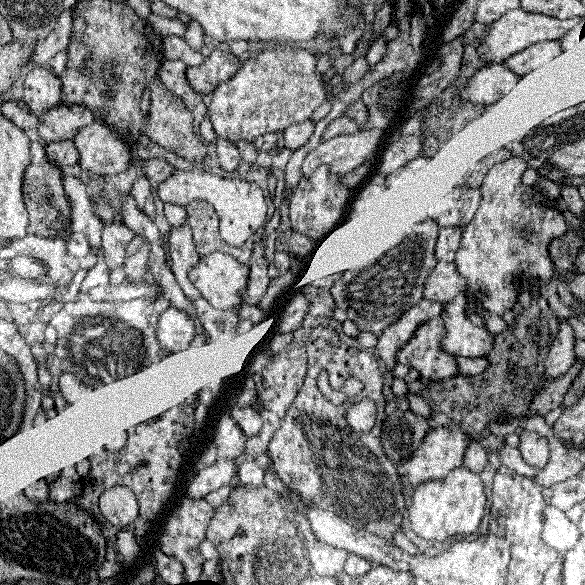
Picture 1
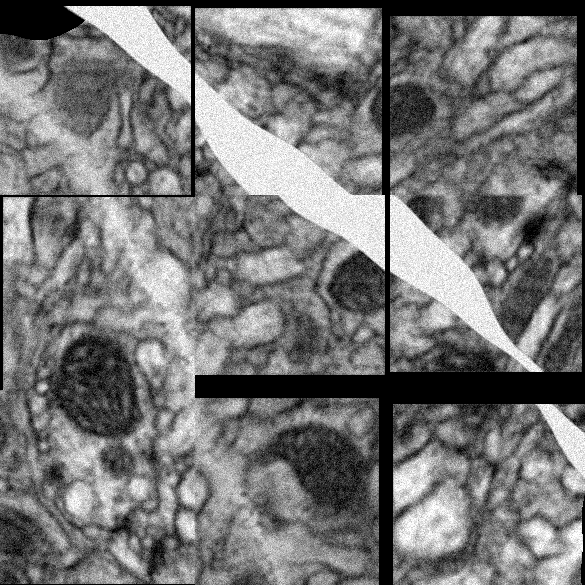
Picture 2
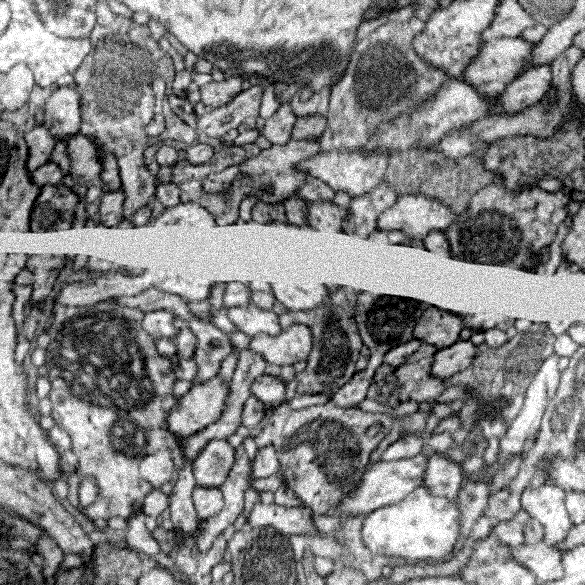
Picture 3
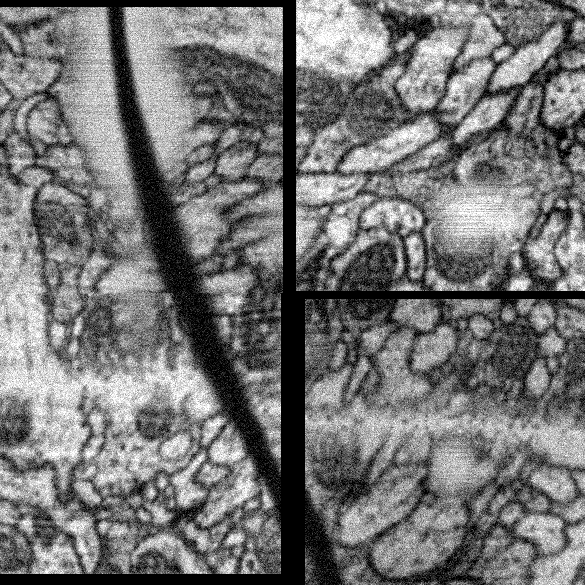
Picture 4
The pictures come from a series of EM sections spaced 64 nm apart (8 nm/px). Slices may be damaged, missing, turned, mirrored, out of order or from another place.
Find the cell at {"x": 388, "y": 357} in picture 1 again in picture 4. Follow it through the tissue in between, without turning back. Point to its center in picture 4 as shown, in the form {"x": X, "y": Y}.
{"x": 369, "y": 342}

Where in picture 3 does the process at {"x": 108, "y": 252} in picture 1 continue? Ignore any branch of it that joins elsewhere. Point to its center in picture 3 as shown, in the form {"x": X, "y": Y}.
{"x": 112, "y": 202}

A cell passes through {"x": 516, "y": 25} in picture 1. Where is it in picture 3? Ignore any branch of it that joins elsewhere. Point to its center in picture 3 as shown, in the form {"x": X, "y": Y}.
{"x": 501, "y": 59}

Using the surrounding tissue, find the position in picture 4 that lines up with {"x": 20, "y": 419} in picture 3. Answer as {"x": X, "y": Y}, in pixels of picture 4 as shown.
{"x": 55, "y": 408}

